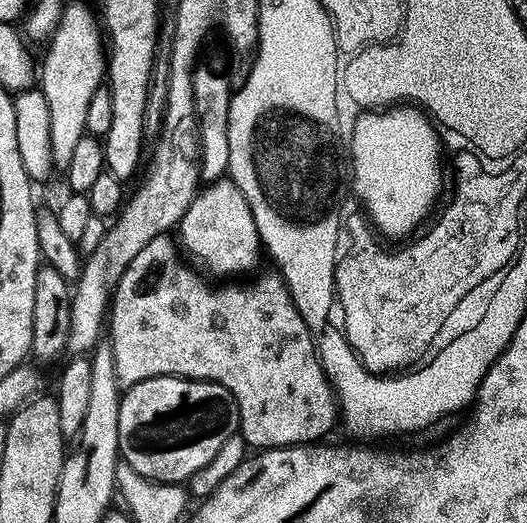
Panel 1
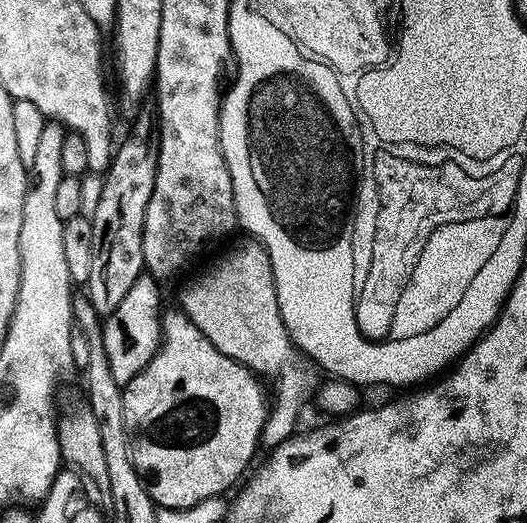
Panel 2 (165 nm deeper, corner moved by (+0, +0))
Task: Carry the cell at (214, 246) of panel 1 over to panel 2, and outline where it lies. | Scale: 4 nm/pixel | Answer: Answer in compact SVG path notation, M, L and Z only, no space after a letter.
M244 238L241 244L236 244L229 252L222 253L201 276L194 277L181 290L179 307L190 318L190 322L194 322L196 331L210 338L210 342L214 342L214 346L222 354L234 358L239 364L244 364L261 377L269 376L276 383L276 404L274 400L274 407L264 422L260 448L271 450L287 445L293 439L292 431L296 428L296 419L299 418L304 403L311 396L313 399L317 395L318 379L316 380L315 374L307 368L309 365L298 355L298 349L282 322L272 263L264 245L255 238Z

